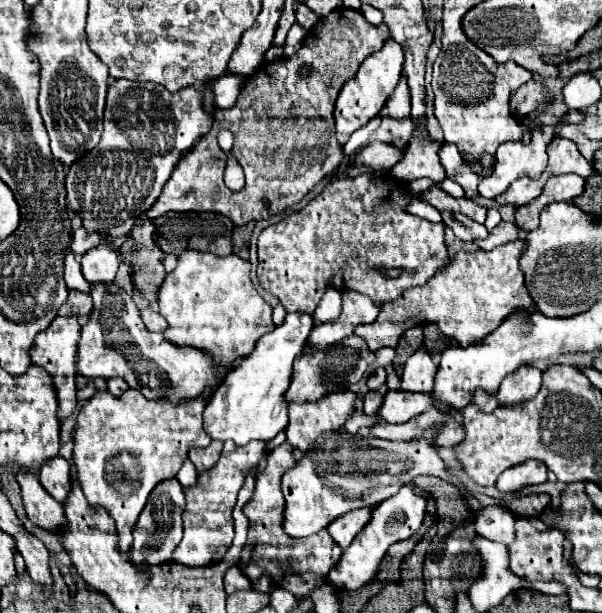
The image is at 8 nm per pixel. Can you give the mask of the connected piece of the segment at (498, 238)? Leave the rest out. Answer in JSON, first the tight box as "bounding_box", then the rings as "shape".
{"bounding_box":[476,222,518,250],"shape":[[[500,222],[490,234],[486,240],[476,240],[478,248],[482,250],[492,250],[496,246],[502,246],[502,244],[508,244],[512,240],[518,240],[518,226],[512,224],[512,222]]]}

